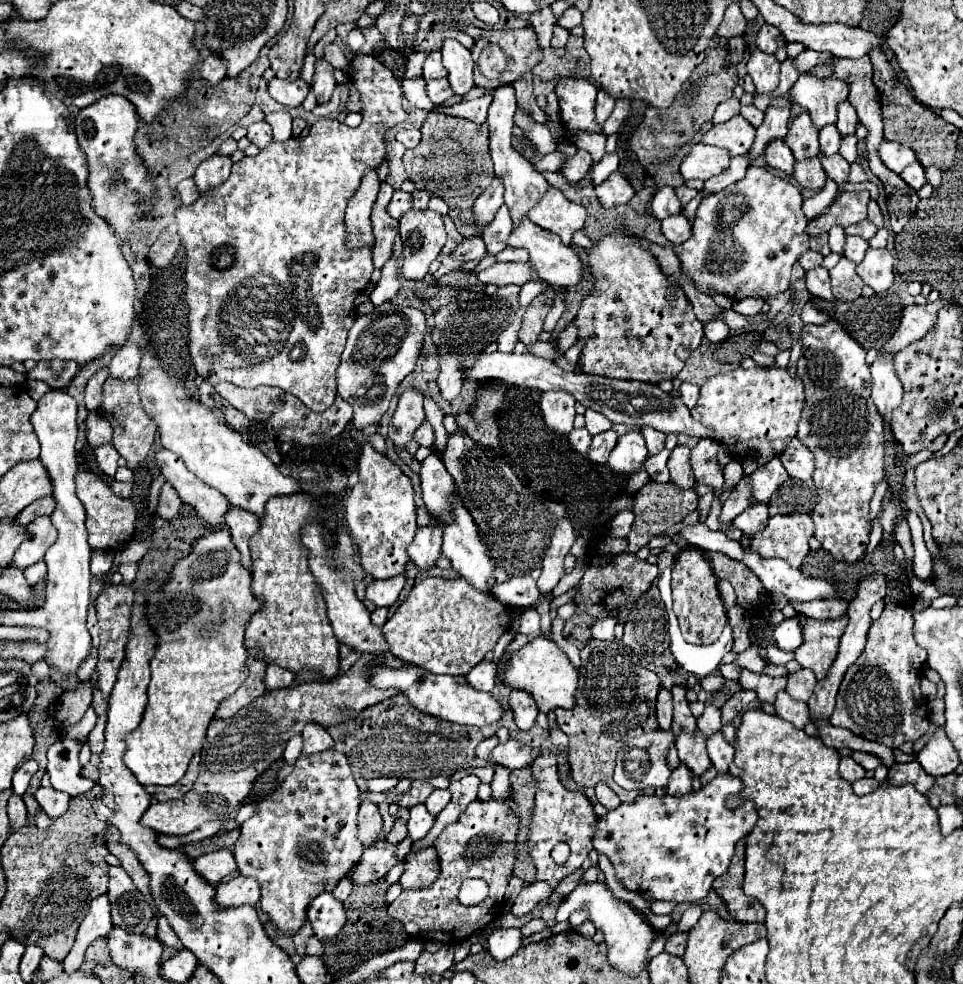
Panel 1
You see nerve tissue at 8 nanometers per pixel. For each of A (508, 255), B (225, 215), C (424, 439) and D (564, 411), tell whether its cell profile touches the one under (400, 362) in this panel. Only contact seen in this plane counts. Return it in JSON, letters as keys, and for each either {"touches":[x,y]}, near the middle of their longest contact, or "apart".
{"A":"apart","B":{"touches":[340,356]},"C":"apart","D":"apart"}

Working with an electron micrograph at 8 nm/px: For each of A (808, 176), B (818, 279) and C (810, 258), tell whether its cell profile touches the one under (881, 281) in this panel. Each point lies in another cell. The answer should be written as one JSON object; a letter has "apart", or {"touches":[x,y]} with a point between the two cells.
{"A":"apart","B":"apart","C":"apart"}

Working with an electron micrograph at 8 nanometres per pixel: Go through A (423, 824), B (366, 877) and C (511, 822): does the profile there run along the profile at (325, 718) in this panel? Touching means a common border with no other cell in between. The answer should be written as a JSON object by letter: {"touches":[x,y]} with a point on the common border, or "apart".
{"A":"apart","B":"apart","C":"apart"}

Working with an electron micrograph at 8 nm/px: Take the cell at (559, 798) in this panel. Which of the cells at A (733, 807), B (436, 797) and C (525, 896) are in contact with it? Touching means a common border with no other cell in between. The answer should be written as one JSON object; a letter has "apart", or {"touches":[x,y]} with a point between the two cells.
{"A":{"touches":[594,833]},"B":"apart","C":{"touches":[546,882]}}

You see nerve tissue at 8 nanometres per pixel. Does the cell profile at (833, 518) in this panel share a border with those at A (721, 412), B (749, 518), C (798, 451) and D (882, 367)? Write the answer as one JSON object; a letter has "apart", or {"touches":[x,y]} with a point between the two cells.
{"A":{"touches":[803,406]},"B":"apart","C":{"touches":[809,451]},"D":{"touches":[872,399]}}

